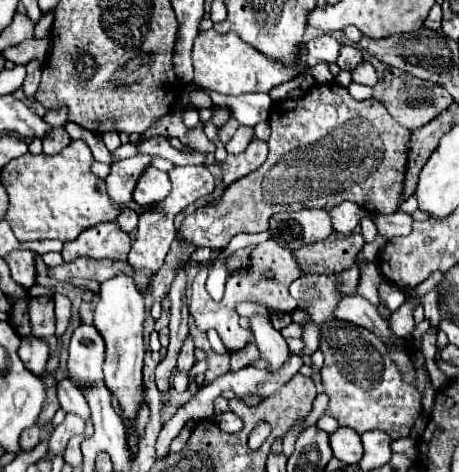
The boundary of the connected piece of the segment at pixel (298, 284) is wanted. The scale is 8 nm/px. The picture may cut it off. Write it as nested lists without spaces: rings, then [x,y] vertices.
[[[358,264],[342,274],[334,274],[332,278],[328,274],[304,274],[300,278],[296,278],[290,286],[290,294],[292,298],[296,298],[298,302],[298,308],[308,312],[310,316],[310,324],[322,324],[326,322],[328,318],[334,318],[334,308],[336,308],[336,302],[342,298],[342,296],[348,296],[348,294],[356,294],[356,286],[358,286],[358,278],[360,278],[360,268]]]

